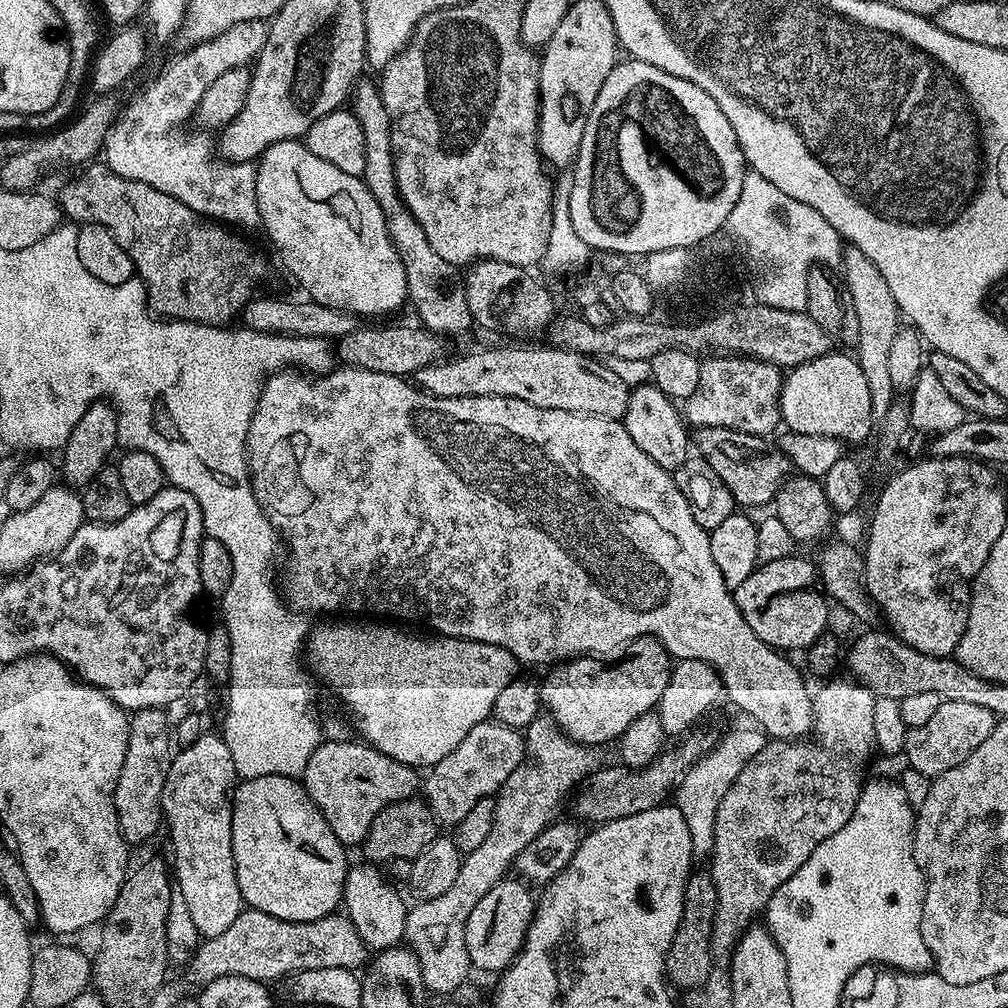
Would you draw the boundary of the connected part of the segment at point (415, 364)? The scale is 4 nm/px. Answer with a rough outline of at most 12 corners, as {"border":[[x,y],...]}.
{"border":[[359,326],[339,338],[339,359],[411,377],[445,355],[423,326]]}

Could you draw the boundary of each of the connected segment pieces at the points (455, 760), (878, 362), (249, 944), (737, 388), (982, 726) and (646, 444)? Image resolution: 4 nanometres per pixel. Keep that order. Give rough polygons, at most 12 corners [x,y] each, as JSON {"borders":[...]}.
{"borders":[[[484,720],[442,762],[422,796],[441,825],[495,797],[526,759],[517,729]],[[845,247],[842,283],[858,313],[854,355],[872,419],[898,394],[890,346],[902,327],[886,278]],[[243,910],[187,963],[195,986],[360,970],[344,914],[286,922]],[[712,354],[682,404],[696,430],[768,438],[782,424],[781,369]],[[941,700],[908,729],[914,771],[941,776],[966,762],[998,717],[986,706]],[[658,386],[631,389],[623,426],[646,458],[675,473],[690,428]]]}

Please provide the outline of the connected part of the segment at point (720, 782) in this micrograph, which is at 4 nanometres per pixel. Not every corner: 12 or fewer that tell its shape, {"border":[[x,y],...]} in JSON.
{"border":[[732,728],[676,787],[693,857],[709,855],[718,802],[764,749]]}

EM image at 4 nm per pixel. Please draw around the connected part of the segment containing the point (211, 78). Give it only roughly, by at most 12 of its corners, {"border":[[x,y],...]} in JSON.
{"border":[[262,20],[181,51],[104,138],[114,174],[225,226],[259,225],[256,170],[176,128]]}

